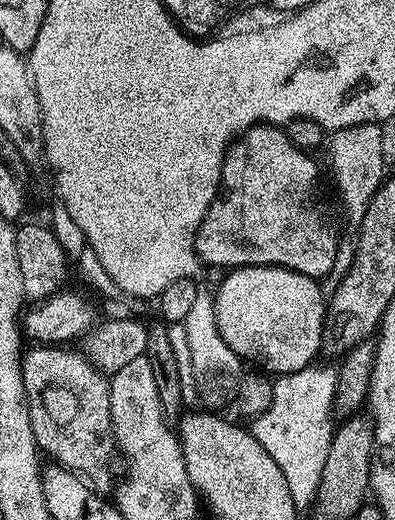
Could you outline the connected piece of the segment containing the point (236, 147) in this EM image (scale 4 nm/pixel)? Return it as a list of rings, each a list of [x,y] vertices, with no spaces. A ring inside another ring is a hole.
[[[257,124],[244,132],[227,150],[227,157],[223,163],[223,183],[219,185],[219,195],[212,202],[199,227],[199,233],[195,236],[195,249],[200,261],[204,265],[212,264],[215,268],[223,268],[222,270],[244,268],[245,266],[288,268],[297,274],[305,274],[317,281],[322,281],[323,276],[329,275],[334,270],[335,263],[339,260],[339,236],[335,233],[334,226],[327,221],[326,214],[319,209],[319,196],[315,193],[315,187],[319,184],[319,168],[315,165],[315,159],[314,155],[297,150],[297,146],[293,146],[293,142],[287,137],[286,131],[282,127],[273,124]]]

